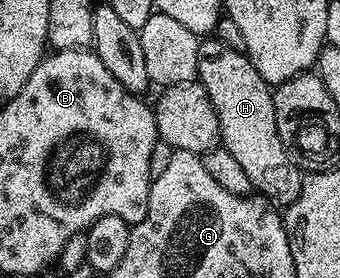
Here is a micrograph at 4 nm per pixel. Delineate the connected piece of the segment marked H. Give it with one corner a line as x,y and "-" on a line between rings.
221,48
220,53
212,53
201,56
200,71
198,80
204,85
206,95
209,96
210,103
213,104
214,111
217,112
218,127
220,128
220,138
222,147
234,155
234,159
246,171
250,178
253,190
261,197
267,197
273,203
291,203
298,199
300,188
304,182
302,170
295,160
284,148
282,139
278,135
278,123
274,119
274,99
273,90
264,82
262,75
254,71
250,59
239,49

